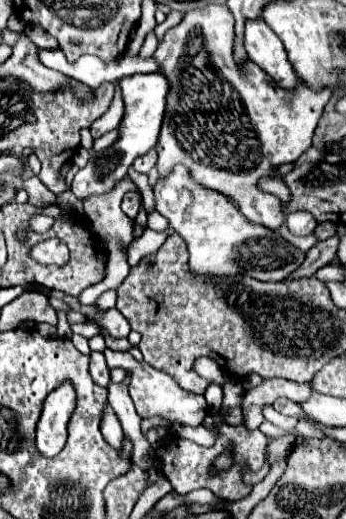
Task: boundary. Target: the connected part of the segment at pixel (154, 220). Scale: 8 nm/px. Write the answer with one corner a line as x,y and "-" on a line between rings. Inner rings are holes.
153,211
153,213
149,213
149,229
153,229
153,231
167,231
169,229
169,223
167,223
167,219
163,217
163,215
159,215
157,211

